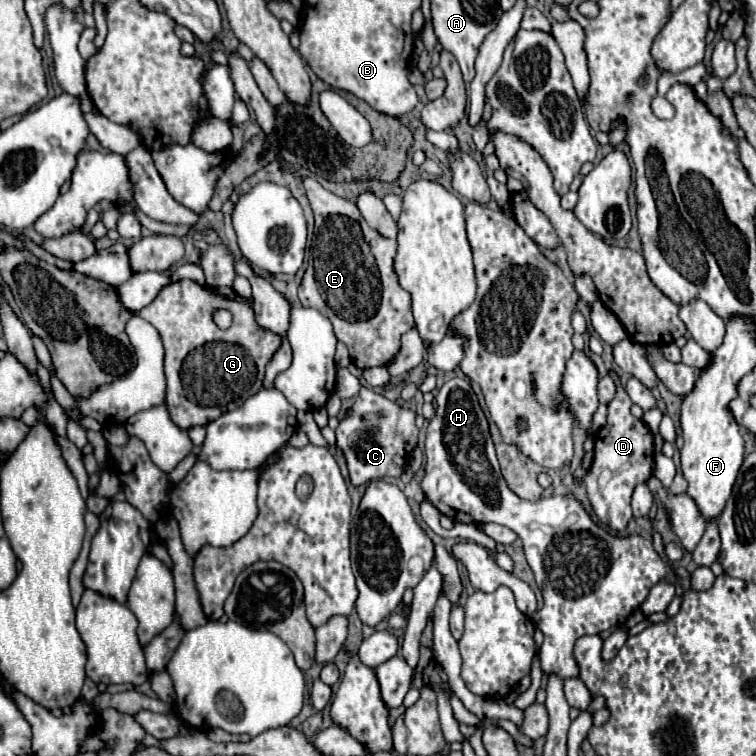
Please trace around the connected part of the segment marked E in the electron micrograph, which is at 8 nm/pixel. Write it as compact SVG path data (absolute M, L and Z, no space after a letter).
M302 177L302 183L304 183L306 197L310 201L310 207L312 207L314 219L316 219L316 241L312 247L314 251L310 251L308 269L298 287L300 303L304 307L312 307L312 309L324 313L324 317L330 319L330 323L334 325L336 339L348 347L350 359L358 369L388 365L400 349L400 337L408 329L414 327L410 293L398 285L398 279L394 273L396 241L386 239L378 231L370 229L368 223L362 219L356 203L346 201L346 199L326 191L312 177Z

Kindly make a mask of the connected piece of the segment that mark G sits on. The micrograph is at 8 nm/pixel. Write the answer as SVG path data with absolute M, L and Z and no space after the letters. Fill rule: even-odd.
M188 279L166 285L138 315L152 323L164 341L164 371L168 381L166 407L172 421L182 429L206 425L222 413L238 409L248 397L256 395L262 389L268 361L282 345L280 335L256 325L248 303L230 301ZM218 307L234 315L232 327L226 331L218 329L212 321L212 311Z

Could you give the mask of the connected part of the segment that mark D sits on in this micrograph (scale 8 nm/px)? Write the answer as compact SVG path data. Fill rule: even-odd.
M616 383L616 395L608 403L608 423L594 435L594 459L586 475L586 491L596 519L614 531L624 531L632 519L632 489L652 477L654 437L642 419L632 417L632 401L622 383Z

